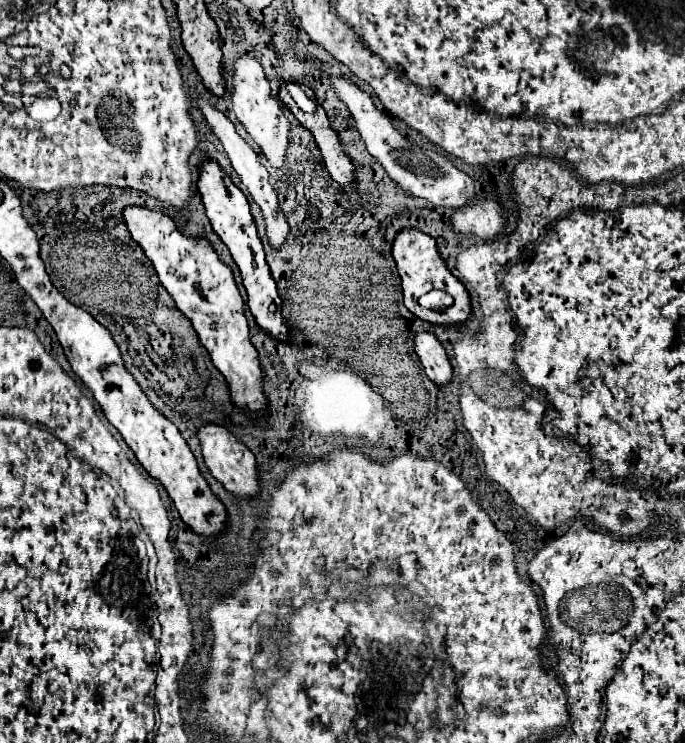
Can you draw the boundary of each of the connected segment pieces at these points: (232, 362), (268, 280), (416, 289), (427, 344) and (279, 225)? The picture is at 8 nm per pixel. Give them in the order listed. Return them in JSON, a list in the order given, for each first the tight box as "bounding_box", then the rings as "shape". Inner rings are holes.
[{"bounding_box":[122,206,266,416],"shape":[[[126,206],[122,216],[134,242],[140,244],[146,258],[158,272],[162,286],[174,298],[176,308],[192,322],[202,346],[210,352],[214,366],[224,374],[232,402],[248,408],[252,416],[262,414],[266,398],[262,394],[260,362],[248,338],[244,302],[236,288],[232,268],[220,260],[208,238],[182,234],[174,220],[160,210]]]},{"bounding_box":[196,158,288,340],"shape":[[[204,158],[200,164],[198,180],[196,180],[198,192],[202,194],[206,216],[216,230],[216,234],[222,238],[222,242],[228,246],[234,262],[240,268],[242,284],[248,292],[248,308],[252,316],[256,318],[258,326],[262,326],[266,332],[270,332],[278,340],[288,340],[288,326],[284,324],[284,318],[280,314],[280,296],[276,290],[276,282],[270,276],[270,268],[266,264],[266,252],[262,246],[262,240],[258,236],[254,218],[250,214],[250,202],[246,194],[232,182],[232,178],[226,174],[226,170],[212,158]]]},{"bounding_box":[392,228,470,324],"shape":[[[402,228],[396,238],[394,238],[394,246],[392,246],[392,256],[396,260],[396,266],[398,266],[398,274],[402,278],[402,290],[404,290],[404,304],[406,308],[426,320],[426,322],[434,322],[434,324],[462,324],[468,314],[470,314],[470,298],[468,298],[468,292],[464,288],[464,284],[446,268],[444,260],[440,258],[438,254],[438,248],[436,248],[436,240],[416,228]],[[430,290],[444,290],[448,292],[452,298],[454,298],[454,304],[444,308],[442,312],[436,312],[436,310],[430,310],[430,308],[422,308],[418,304],[418,298]]]},{"bounding_box":[414,332,452,384],"shape":[[[416,332],[414,336],[414,350],[428,374],[430,380],[444,384],[450,382],[452,378],[452,366],[450,360],[442,348],[442,344],[438,342],[438,338],[434,336],[434,332]]]},{"bounding_box":[198,98,290,248],"shape":[[[200,98],[200,100],[198,100],[198,108],[200,108],[204,120],[208,122],[208,126],[212,128],[212,132],[214,132],[214,134],[218,136],[218,140],[222,142],[222,146],[224,146],[224,150],[226,150],[226,154],[228,154],[232,166],[234,166],[234,170],[238,172],[238,176],[240,176],[240,180],[242,180],[242,184],[244,184],[246,194],[260,206],[260,210],[262,210],[262,214],[264,214],[264,218],[266,218],[266,230],[268,230],[270,244],[272,244],[274,248],[280,248],[280,244],[286,240],[286,234],[288,234],[290,226],[288,226],[286,220],[284,220],[284,214],[278,210],[278,198],[276,198],[276,192],[274,192],[274,188],[272,188],[272,184],[270,184],[270,180],[268,180],[268,170],[258,162],[258,156],[256,156],[256,152],[252,150],[252,146],[236,132],[234,124],[226,118],[224,112],[220,112],[220,110],[212,104],[210,98]]]}]

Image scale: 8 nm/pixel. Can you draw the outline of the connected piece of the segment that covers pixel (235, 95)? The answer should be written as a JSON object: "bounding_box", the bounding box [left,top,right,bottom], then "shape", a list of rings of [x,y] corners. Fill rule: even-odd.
{"bounding_box":[232,54,288,172],"shape":[[[250,54],[238,56],[234,62],[234,88],[232,88],[232,104],[236,118],[244,124],[246,132],[260,144],[264,156],[272,162],[272,166],[286,172],[284,156],[286,156],[286,144],[288,144],[288,120],[284,112],[280,110],[280,102],[272,96],[272,88],[266,80],[266,74],[256,58]]]}

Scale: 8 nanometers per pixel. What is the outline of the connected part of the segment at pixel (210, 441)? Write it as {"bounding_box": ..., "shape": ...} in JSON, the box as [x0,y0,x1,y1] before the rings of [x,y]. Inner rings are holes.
{"bounding_box":[196,424,258,498],"shape":[[[204,424],[204,426],[198,428],[196,436],[200,440],[204,462],[210,470],[210,474],[218,482],[222,482],[226,490],[234,492],[240,498],[258,494],[258,474],[256,474],[254,454],[232,432],[228,432],[224,426],[218,426],[218,424]]]}

